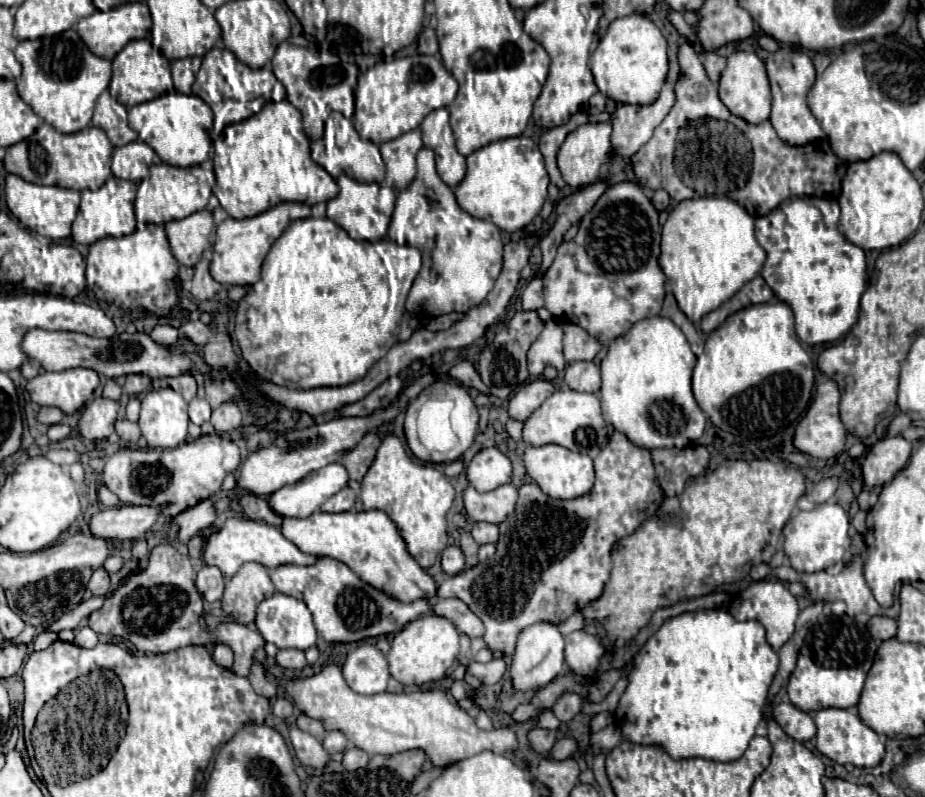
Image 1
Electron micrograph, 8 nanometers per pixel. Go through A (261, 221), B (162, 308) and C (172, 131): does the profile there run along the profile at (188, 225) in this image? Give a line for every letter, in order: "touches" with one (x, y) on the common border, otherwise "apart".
A: touches (212, 235)
B: touches (170, 246)
C: apart

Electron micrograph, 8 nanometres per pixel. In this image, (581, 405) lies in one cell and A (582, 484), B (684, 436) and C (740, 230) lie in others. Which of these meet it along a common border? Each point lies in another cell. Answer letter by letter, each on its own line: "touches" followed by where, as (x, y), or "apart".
A: touches (561, 446)
B: touches (601, 411)
C: apart

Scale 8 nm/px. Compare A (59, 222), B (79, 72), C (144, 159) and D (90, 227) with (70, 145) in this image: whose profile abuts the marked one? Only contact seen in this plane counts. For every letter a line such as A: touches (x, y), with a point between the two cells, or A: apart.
A: touches (42, 184)
B: touches (64, 132)
C: touches (110, 162)
D: touches (99, 187)

